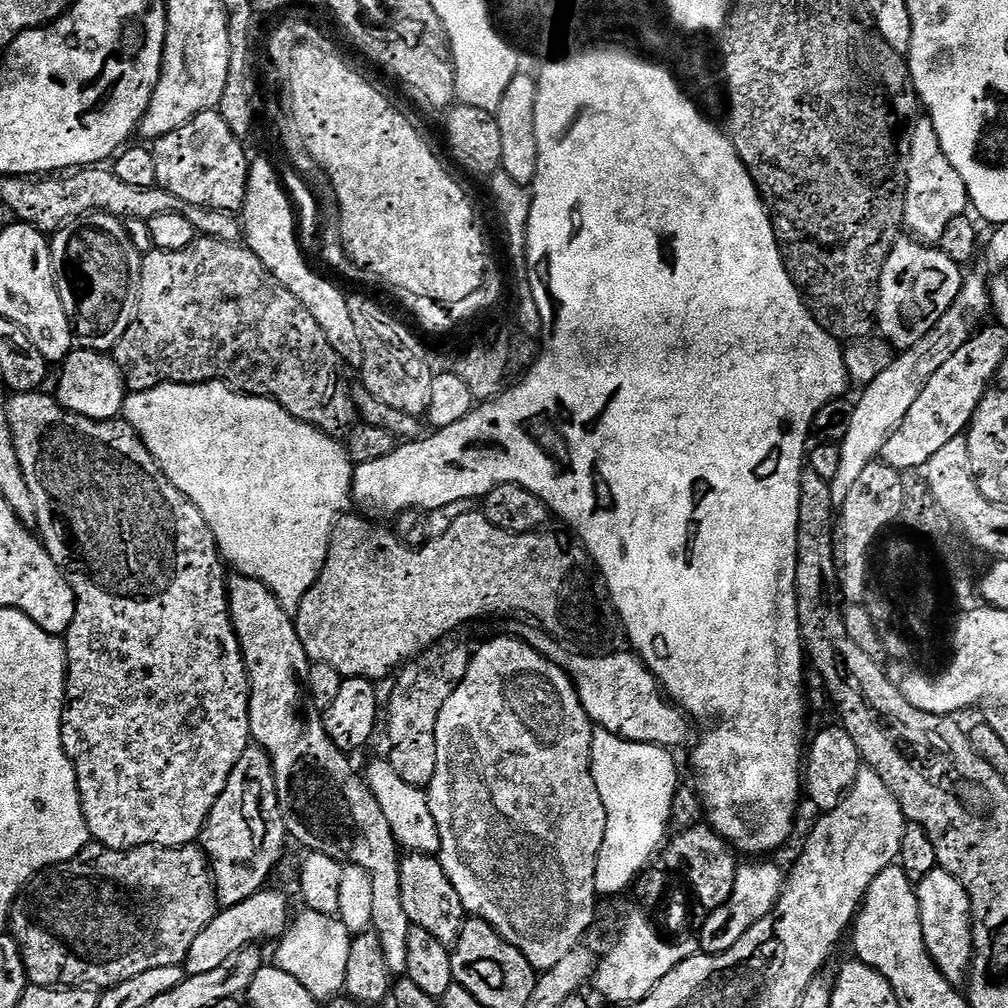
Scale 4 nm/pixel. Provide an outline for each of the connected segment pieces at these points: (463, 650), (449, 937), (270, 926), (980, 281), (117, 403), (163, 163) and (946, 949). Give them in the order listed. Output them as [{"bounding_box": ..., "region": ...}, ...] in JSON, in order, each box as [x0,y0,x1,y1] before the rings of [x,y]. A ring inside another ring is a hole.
[{"bounding_box":[386,638,472,789],"region":[[[448,638],[435,645],[434,650],[409,663],[395,677],[397,680],[392,688],[392,697],[389,700],[387,697],[386,700],[386,720],[388,716],[386,759],[390,766],[394,766],[394,774],[398,774],[402,782],[410,782],[410,786],[415,788],[427,789],[429,782],[434,778],[434,769],[438,767],[436,737],[438,714],[442,714],[446,698],[450,698],[450,694],[454,694],[462,678],[466,678],[470,661],[472,661],[470,648],[459,644],[456,638]]]},{"bounding_box":[400,851,466,946],"region":[[[409,851],[400,862],[400,881],[402,906],[412,926],[430,930],[430,934],[434,934],[438,942],[449,946],[455,944],[460,936],[460,927],[464,925],[466,913],[462,898],[458,898],[458,890],[450,886],[450,878],[446,878],[446,870],[442,870],[439,859],[432,854]]]},{"bounding_box":[183,890,290,975],"region":[[[261,890],[255,892],[246,902],[238,902],[238,906],[220,908],[216,917],[194,938],[190,950],[183,962],[183,969],[187,975],[210,974],[210,970],[218,970],[224,967],[226,958],[230,958],[235,952],[249,946],[259,945],[259,940],[279,941],[288,931],[290,915],[288,916],[288,900],[280,892],[268,892]]]},{"bounding_box":[830,271,990,510],"region":[[[969,271],[964,277],[964,285],[954,306],[950,306],[950,310],[938,318],[938,326],[934,326],[934,330],[930,330],[922,342],[914,342],[914,346],[903,349],[873,381],[863,385],[861,392],[864,393],[855,397],[852,405],[854,418],[850,418],[850,431],[839,443],[842,463],[838,466],[838,474],[834,474],[830,482],[830,498],[834,498],[837,510],[846,502],[846,494],[862,475],[862,470],[866,470],[866,466],[870,466],[881,455],[890,434],[894,434],[902,418],[910,414],[910,406],[914,406],[928,379],[971,338],[974,331],[972,316],[980,316],[989,311],[989,287],[990,276],[984,272]]]},{"bounding_box":[54,350,126,420],"region":[[[74,350],[62,361],[58,371],[60,371],[60,377],[56,380],[54,395],[66,411],[85,416],[91,420],[114,420],[121,415],[124,407],[126,385],[124,373],[120,371],[120,367],[117,366],[111,355],[91,350]]]},{"bounding_box":[151,110,250,213],"region":[[[219,110],[199,112],[193,120],[186,122],[178,130],[170,130],[161,140],[151,145],[154,154],[154,167],[158,170],[157,185],[170,194],[182,198],[182,202],[190,202],[194,206],[203,208],[217,208],[223,212],[239,213],[244,206],[246,186],[248,185],[248,166],[250,156],[244,153],[245,141],[240,140],[226,126],[226,118],[222,118]]]},{"bounding_box":[915,867,972,986],"region":[[[936,867],[920,884],[915,885],[920,917],[922,938],[930,958],[946,978],[946,982],[957,986],[967,985],[968,973],[972,971],[972,907],[966,890],[942,867]]]}]

